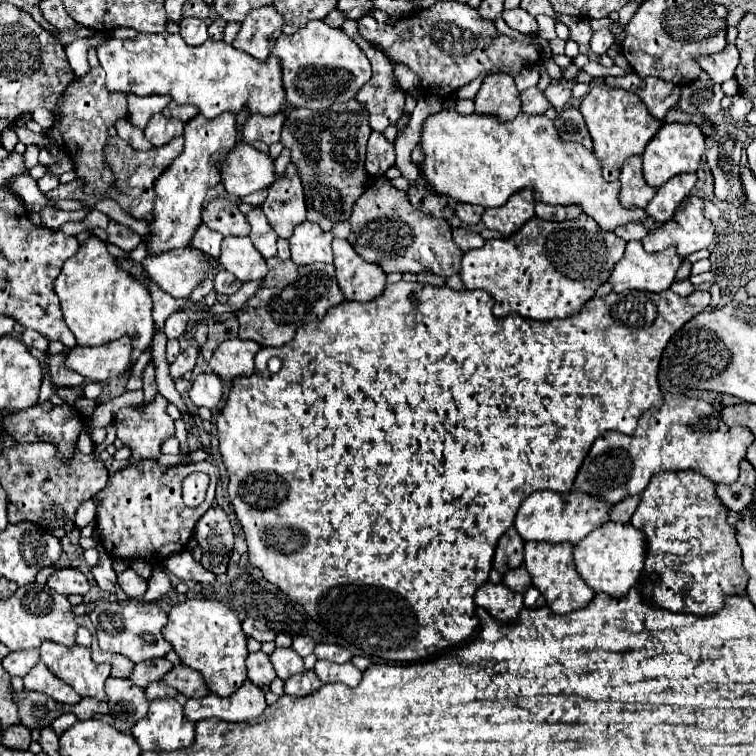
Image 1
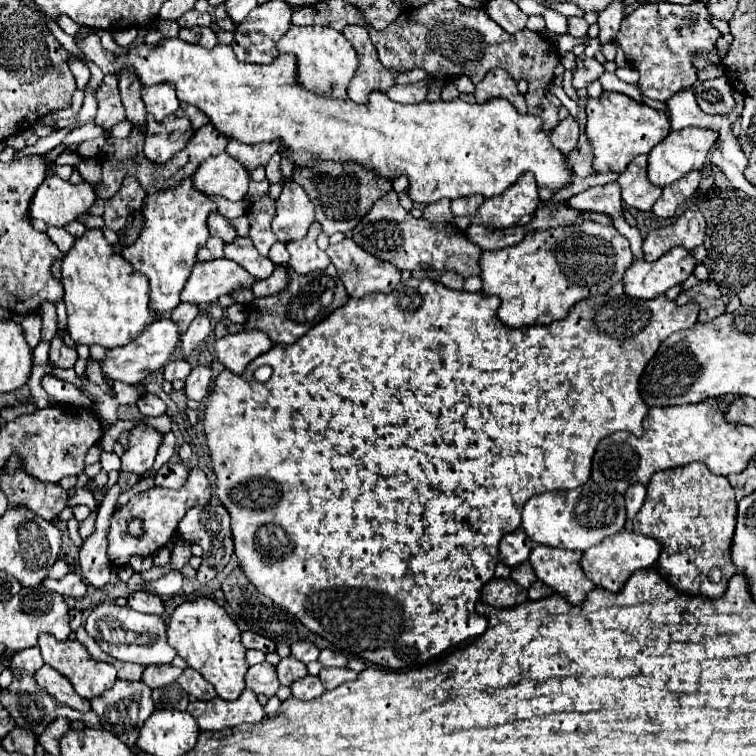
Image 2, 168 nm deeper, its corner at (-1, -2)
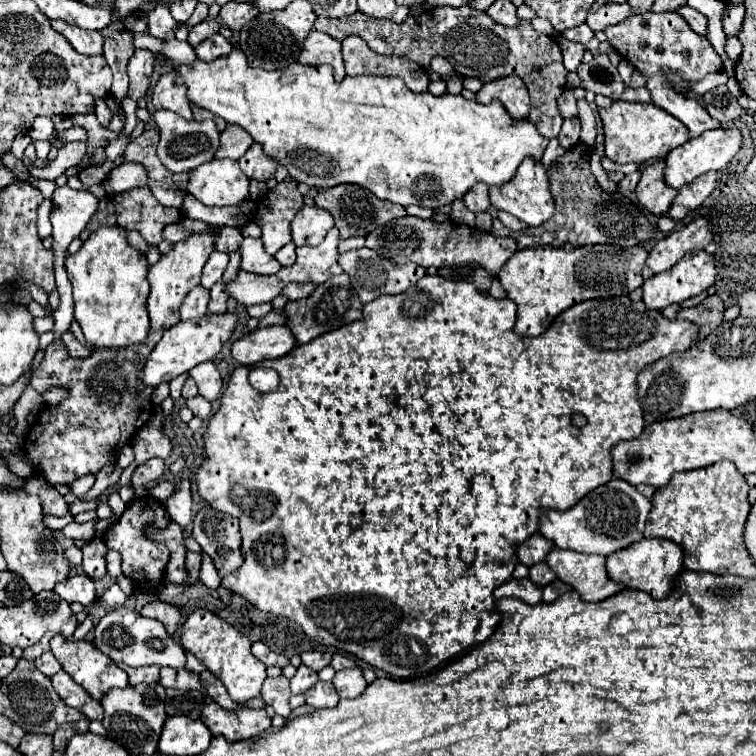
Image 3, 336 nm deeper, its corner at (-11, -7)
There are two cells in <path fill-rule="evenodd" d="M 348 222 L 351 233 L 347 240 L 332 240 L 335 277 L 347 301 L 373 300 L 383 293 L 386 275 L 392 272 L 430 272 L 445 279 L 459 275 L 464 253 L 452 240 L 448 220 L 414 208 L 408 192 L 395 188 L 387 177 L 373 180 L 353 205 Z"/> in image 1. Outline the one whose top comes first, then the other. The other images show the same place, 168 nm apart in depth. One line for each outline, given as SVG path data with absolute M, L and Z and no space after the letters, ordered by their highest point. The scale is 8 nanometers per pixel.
M387 177L373 180L353 205L348 222L351 233L347 240L354 252L367 262L377 264L385 275L430 272L445 279L459 275L464 253L452 240L452 227L448 220L414 208L408 192L395 188Z
M332 240L335 277L347 301L369 302L383 293L386 275L381 267L362 259L348 240Z

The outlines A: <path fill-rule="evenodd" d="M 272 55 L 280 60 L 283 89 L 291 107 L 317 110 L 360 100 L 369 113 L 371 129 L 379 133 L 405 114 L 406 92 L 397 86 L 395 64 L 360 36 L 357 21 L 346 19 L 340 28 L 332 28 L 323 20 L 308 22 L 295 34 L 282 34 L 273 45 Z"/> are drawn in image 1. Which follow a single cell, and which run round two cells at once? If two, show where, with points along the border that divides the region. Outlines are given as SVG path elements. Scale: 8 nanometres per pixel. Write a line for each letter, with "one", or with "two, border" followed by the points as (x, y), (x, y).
A: two, border (339, 29), (365, 54), (371, 67), (371, 76), (357, 93), (356, 98)

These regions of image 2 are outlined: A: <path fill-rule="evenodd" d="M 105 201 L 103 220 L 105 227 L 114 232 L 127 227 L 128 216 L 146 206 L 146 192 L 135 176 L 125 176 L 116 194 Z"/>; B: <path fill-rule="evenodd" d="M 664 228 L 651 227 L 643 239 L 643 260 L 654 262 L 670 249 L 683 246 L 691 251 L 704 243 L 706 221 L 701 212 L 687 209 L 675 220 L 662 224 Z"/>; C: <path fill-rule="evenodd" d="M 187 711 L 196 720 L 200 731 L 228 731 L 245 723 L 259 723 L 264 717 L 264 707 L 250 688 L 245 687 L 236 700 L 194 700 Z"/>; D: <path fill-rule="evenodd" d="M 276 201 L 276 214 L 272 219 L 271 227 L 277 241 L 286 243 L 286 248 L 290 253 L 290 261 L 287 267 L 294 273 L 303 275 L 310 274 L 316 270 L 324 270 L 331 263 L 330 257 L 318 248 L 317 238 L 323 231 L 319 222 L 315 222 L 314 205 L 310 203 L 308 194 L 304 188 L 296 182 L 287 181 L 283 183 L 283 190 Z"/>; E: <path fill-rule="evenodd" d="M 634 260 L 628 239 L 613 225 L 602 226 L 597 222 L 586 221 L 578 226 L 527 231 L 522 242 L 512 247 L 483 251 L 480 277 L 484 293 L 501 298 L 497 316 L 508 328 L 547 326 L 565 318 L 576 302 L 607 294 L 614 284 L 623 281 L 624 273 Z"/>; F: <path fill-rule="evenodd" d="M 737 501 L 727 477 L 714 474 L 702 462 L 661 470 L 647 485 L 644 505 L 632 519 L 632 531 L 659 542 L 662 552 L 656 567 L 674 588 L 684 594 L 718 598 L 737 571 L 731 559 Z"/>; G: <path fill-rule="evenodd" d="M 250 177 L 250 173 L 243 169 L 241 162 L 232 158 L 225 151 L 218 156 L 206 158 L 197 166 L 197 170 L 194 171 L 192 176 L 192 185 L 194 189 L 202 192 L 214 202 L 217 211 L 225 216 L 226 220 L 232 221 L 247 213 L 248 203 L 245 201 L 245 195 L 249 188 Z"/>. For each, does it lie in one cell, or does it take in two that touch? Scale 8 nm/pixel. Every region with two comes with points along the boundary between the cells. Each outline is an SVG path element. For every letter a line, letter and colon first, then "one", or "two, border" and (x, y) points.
A: one
B: one
C: one
D: two, border (314, 220), (303, 237), (286, 243)
E: one
F: one
G: two, border (209, 197), (221, 196), (232, 201), (244, 199)

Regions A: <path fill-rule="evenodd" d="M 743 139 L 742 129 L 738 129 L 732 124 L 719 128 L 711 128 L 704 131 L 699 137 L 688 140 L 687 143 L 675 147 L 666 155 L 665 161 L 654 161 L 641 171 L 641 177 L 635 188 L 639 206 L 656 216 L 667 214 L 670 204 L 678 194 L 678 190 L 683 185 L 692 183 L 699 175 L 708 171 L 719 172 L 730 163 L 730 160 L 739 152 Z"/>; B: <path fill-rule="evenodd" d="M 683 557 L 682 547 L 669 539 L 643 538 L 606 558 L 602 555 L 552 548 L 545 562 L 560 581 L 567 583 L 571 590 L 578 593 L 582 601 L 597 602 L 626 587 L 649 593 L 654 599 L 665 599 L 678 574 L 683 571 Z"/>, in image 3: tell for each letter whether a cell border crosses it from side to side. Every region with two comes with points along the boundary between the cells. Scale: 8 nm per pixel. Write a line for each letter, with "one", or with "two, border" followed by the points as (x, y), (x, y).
A: two, border (665, 161), (662, 174), (663, 180), (677, 190)
B: two, border (605, 558), (605, 573), (612, 581), (617, 581), (623, 587)

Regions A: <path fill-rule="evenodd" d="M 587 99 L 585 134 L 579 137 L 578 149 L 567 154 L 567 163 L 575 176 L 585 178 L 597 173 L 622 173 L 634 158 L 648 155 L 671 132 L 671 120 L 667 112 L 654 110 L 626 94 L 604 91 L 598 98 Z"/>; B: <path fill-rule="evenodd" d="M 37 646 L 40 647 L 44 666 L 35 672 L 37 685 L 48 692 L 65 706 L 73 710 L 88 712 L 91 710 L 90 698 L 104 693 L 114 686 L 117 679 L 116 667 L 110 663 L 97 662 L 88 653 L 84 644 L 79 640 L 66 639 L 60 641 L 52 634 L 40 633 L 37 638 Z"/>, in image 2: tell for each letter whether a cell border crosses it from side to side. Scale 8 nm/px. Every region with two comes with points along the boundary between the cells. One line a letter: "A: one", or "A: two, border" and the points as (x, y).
A: two, border (585, 134), (592, 154), (592, 166), (596, 173)
B: two, border (45, 664), (47, 663), (61, 673), (80, 695), (88, 699)

